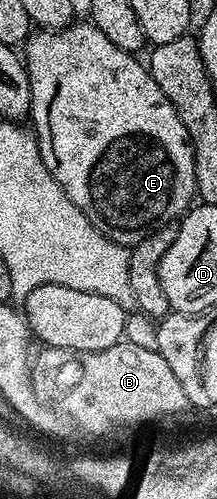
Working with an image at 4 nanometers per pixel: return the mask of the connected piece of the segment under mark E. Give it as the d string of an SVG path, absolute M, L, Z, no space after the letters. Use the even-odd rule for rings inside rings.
M73 21L60 30L44 29L38 34L41 35L33 34L27 40L26 66L30 77L30 97L32 98L30 123L34 128L36 141L40 145L42 161L46 165L50 177L54 177L54 181L58 181L58 185L66 193L66 197L70 197L70 201L76 208L104 234L104 238L131 249L150 236L157 227L183 216L197 198L194 149L190 137L186 133L186 125L182 125L182 117L178 117L178 113L174 109L174 105L170 105L166 93L162 93L162 89L158 89L158 81L154 81L147 66L141 60L139 63L136 60L139 58L133 52L118 49L118 45L114 45L114 41L110 41L110 37L106 37L106 33L102 33L102 29L98 29L90 21L84 21L84 23Z

